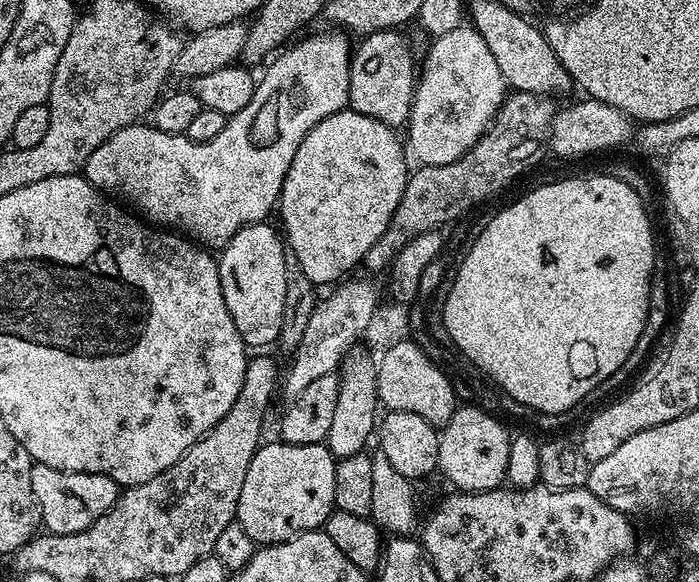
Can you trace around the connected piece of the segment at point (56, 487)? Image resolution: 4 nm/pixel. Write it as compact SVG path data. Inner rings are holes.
M38 463L32 465L30 486L34 486L34 498L36 505L40 507L43 527L53 536L78 534L86 530L94 522L98 522L98 518L102 518L102 514L106 514L110 506L114 506L122 491L121 485L115 484L109 476L104 476L101 472L67 472Z

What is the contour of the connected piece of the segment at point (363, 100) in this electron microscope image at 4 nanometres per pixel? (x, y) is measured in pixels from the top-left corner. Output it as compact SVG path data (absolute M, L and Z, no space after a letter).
M400 30L367 33L361 39L364 41L355 45L350 68L347 107L393 130L403 129L407 125L418 83L418 68L412 65L412 52L402 33Z

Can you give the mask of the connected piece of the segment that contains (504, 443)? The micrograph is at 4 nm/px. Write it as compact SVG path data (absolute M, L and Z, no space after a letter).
M475 406L457 407L456 413L439 429L438 472L461 492L489 492L501 487L508 475L513 437L504 429L499 415Z

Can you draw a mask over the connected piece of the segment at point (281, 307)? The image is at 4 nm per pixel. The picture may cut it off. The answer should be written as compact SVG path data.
M247 224L228 240L218 256L226 310L230 310L242 342L252 350L264 350L267 344L279 341L286 310L286 244L270 225Z

